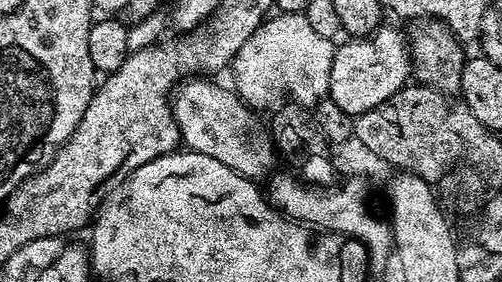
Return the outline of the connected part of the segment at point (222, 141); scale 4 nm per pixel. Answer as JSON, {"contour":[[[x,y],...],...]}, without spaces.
{"contour":[[[187,77],[174,88],[173,110],[182,142],[192,151],[217,157],[217,161],[229,165],[229,169],[241,173],[249,180],[266,180],[273,171],[271,166],[275,163],[275,151],[271,148],[270,141],[259,132],[259,119],[255,116],[258,114],[230,86],[222,87],[219,83],[210,83],[211,81],[207,77]]]}

